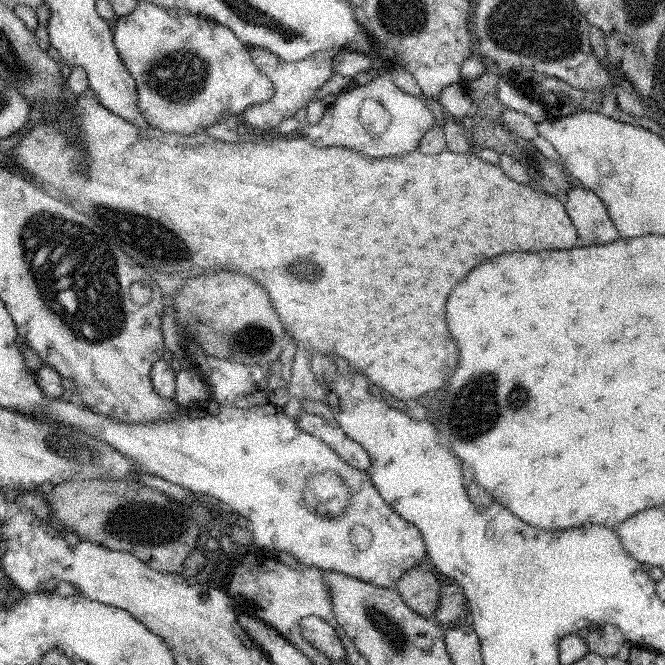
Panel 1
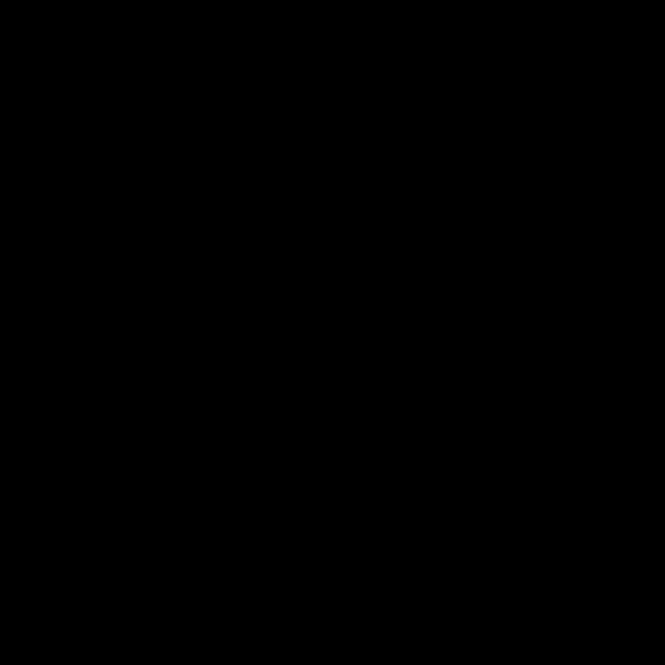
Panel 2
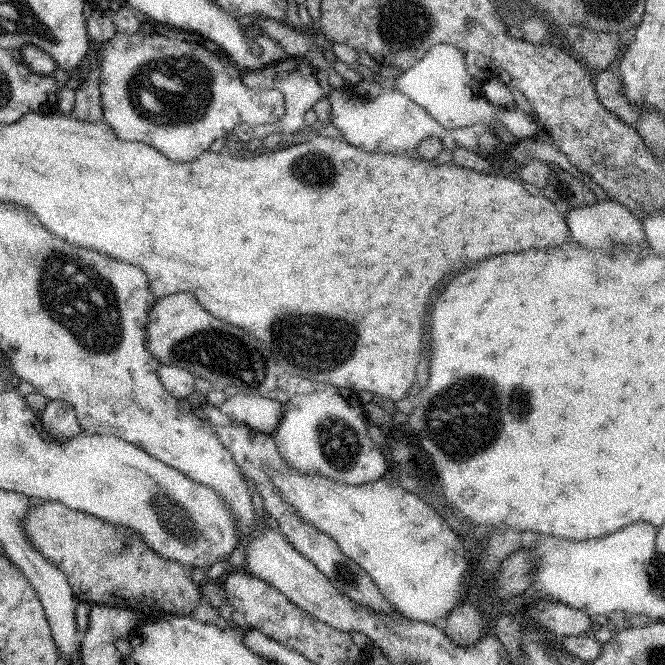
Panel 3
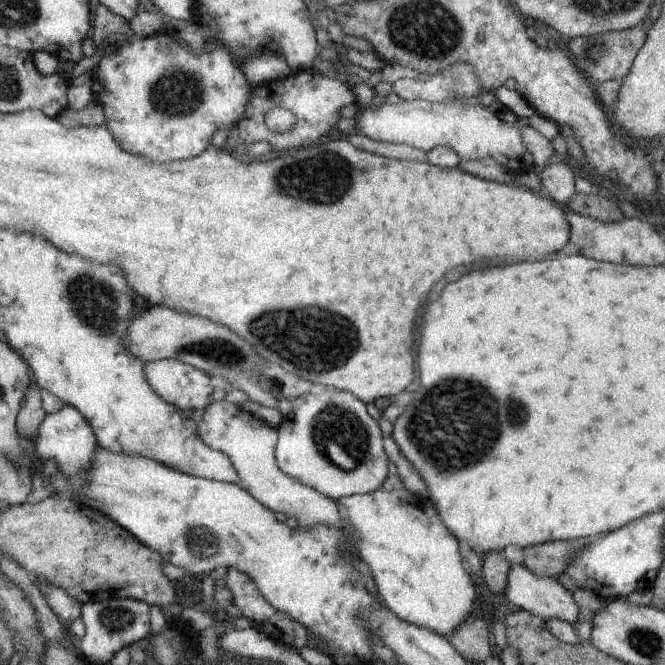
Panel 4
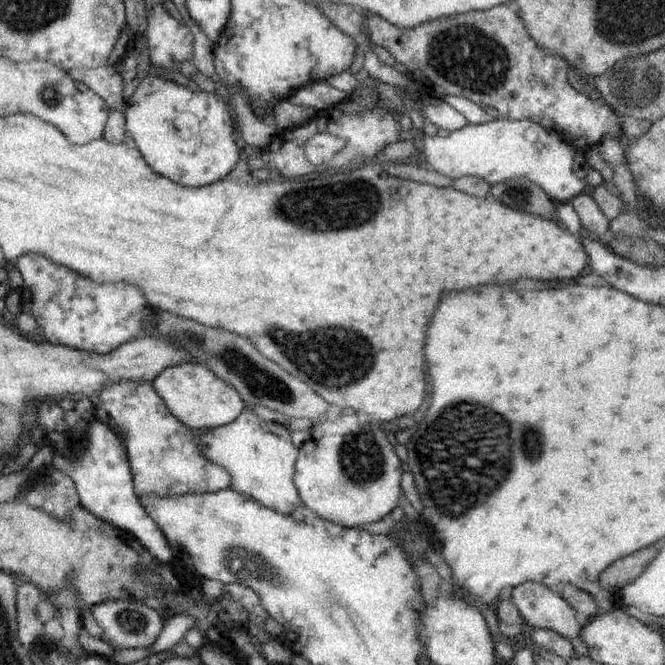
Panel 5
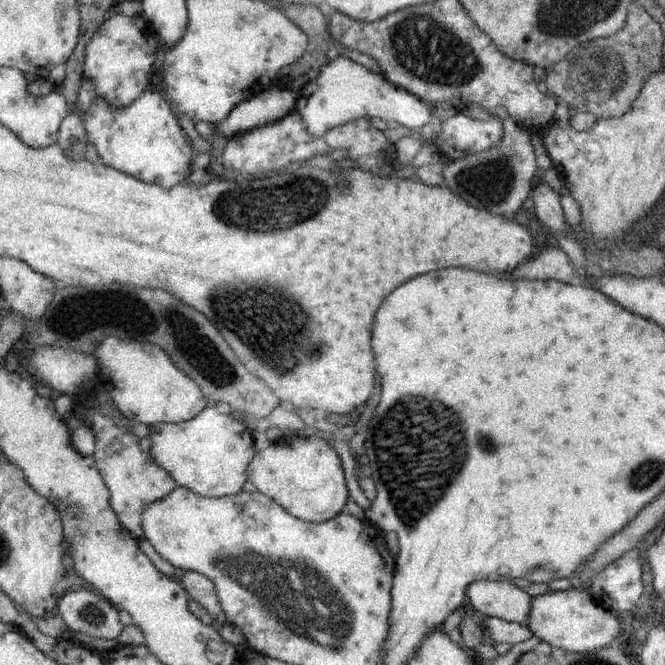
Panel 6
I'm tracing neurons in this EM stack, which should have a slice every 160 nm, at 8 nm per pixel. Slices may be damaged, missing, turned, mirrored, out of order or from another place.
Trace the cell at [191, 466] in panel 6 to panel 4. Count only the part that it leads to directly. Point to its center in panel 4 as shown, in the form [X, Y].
[249, 442]

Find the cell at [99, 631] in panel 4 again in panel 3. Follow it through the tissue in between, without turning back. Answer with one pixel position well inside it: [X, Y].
[101, 663]

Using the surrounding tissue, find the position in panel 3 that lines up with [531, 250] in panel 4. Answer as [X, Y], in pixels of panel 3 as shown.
[525, 250]

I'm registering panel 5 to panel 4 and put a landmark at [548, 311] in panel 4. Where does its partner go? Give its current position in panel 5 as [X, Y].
[575, 341]

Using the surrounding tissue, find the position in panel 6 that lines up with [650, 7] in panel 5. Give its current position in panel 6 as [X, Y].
[610, 0]

